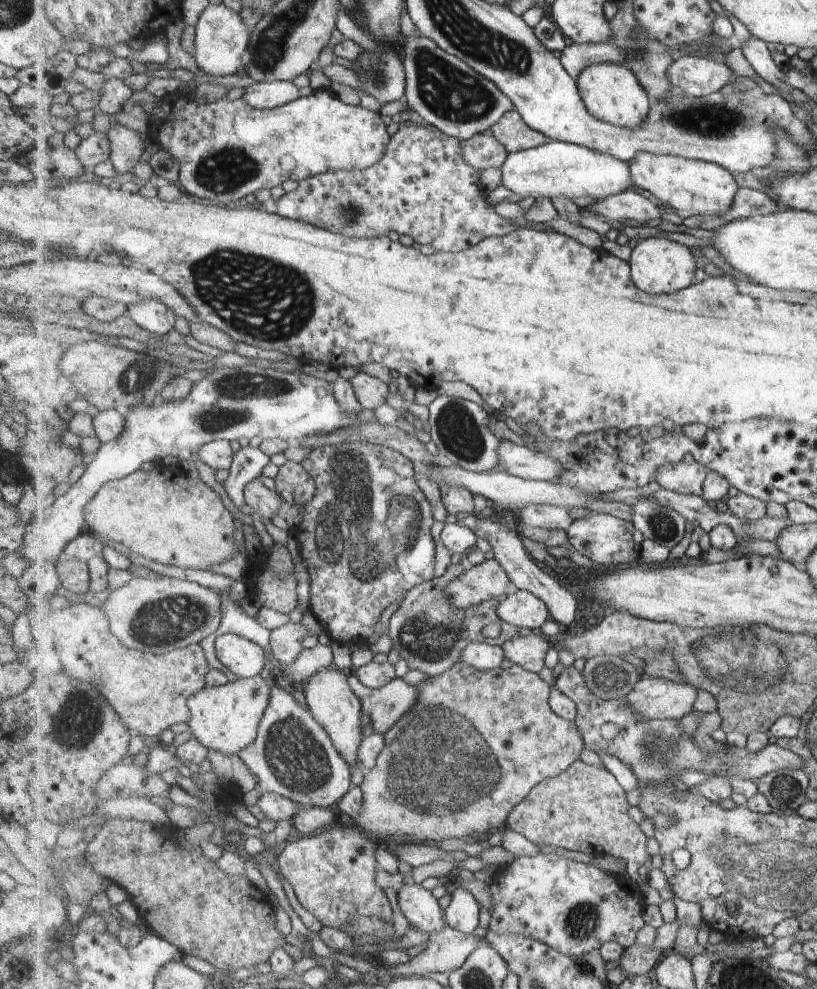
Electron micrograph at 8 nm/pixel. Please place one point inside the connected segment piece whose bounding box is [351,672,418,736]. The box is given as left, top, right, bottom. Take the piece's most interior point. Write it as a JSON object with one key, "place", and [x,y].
{"place":[385,706]}

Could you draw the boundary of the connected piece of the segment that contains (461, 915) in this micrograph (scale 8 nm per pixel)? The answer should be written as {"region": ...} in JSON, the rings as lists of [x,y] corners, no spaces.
{"region":[[[459,884],[451,893],[450,905],[443,912],[446,924],[465,934],[473,934],[479,926],[480,902],[469,889]]]}

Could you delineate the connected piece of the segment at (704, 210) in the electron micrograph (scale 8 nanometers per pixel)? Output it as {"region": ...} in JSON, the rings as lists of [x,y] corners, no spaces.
{"region":[[[643,151],[637,153],[629,163],[633,185],[648,190],[664,203],[664,208],[668,206],[668,211],[676,212],[684,220],[697,215],[725,214],[731,208],[735,195],[740,189],[730,170],[720,164],[701,159]]]}

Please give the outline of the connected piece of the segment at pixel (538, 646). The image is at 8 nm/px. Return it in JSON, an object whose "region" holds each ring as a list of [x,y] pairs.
{"region":[[[531,632],[508,640],[502,646],[506,658],[534,673],[541,672],[545,668],[545,656],[551,644],[543,634],[539,633]]]}

